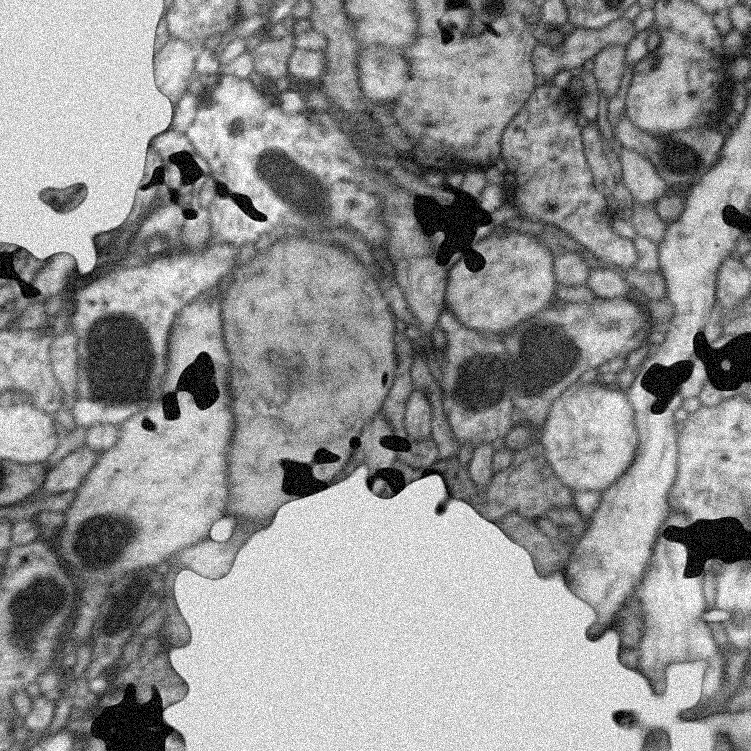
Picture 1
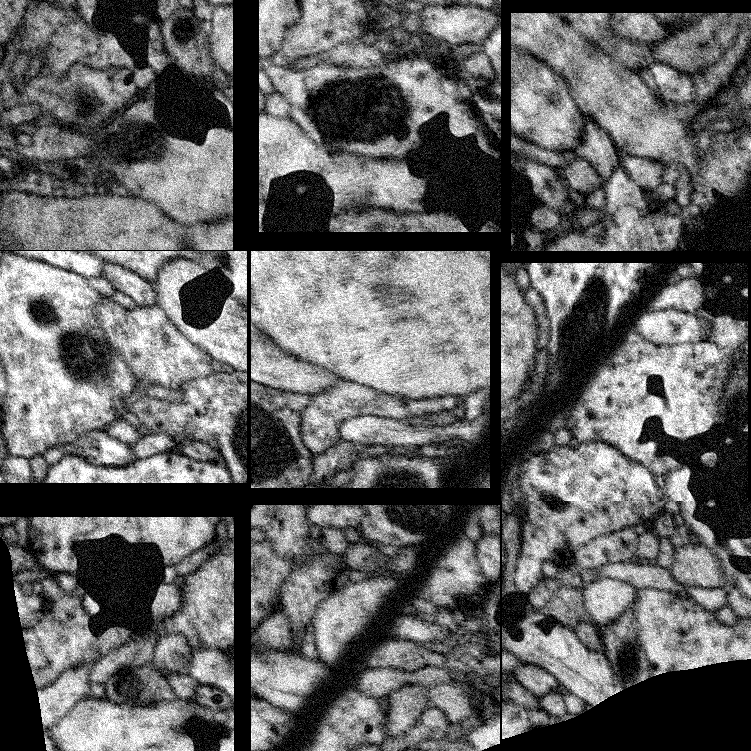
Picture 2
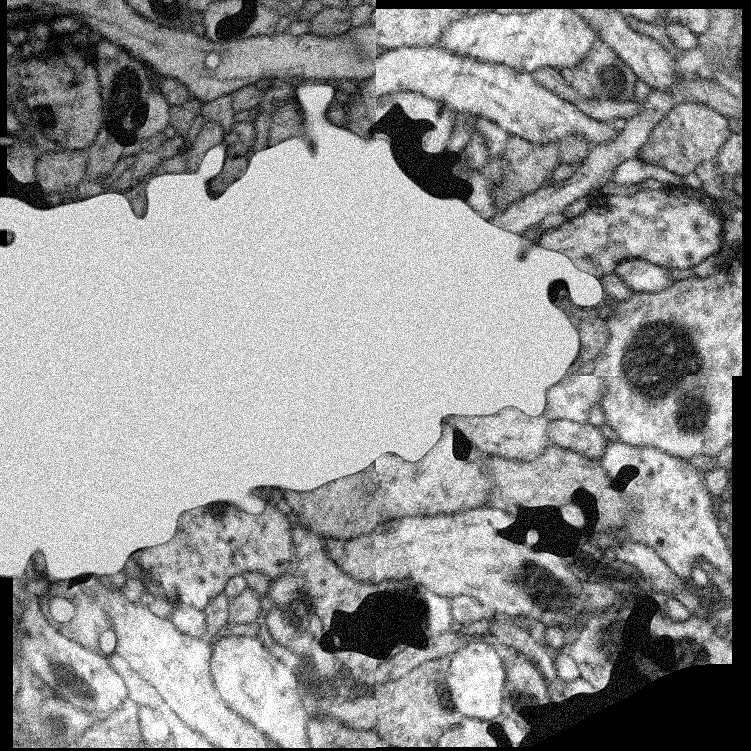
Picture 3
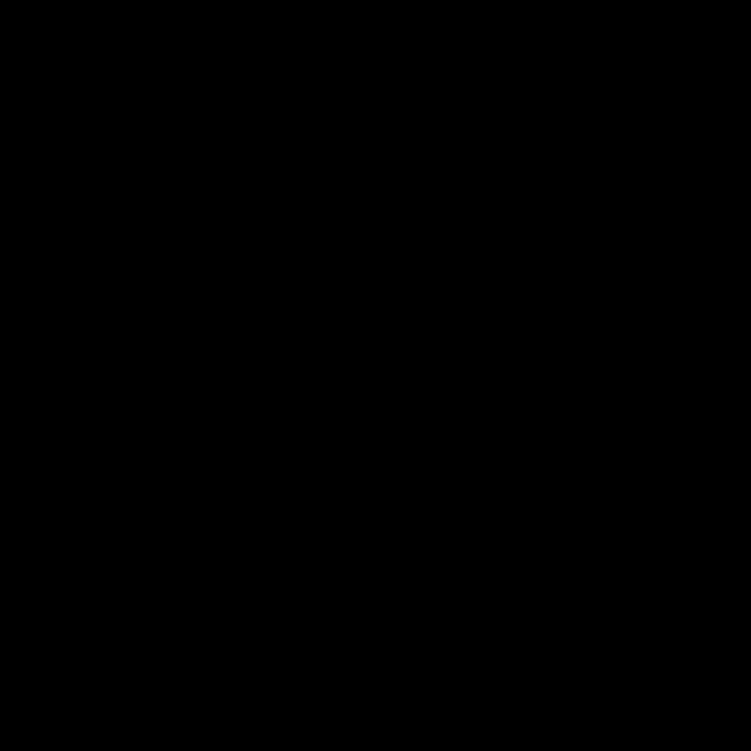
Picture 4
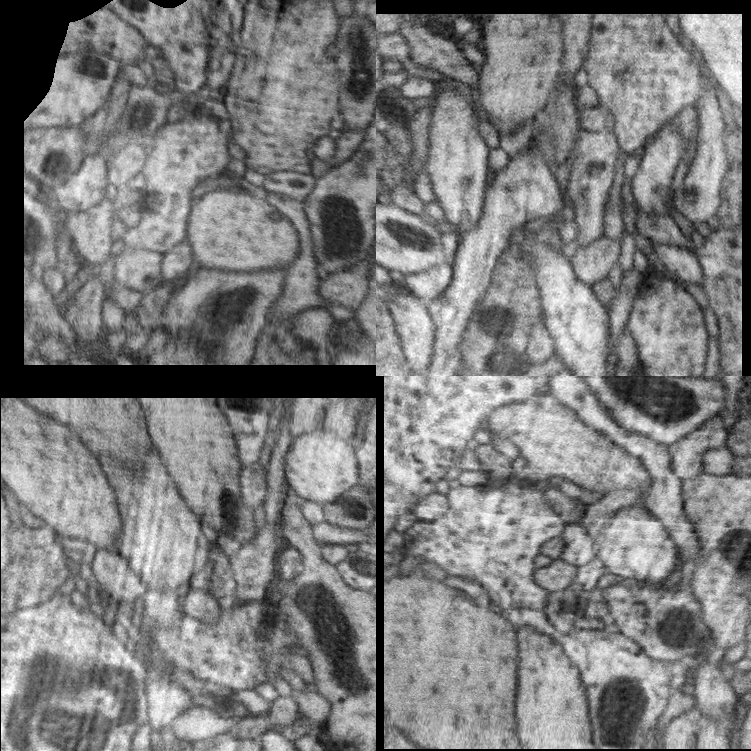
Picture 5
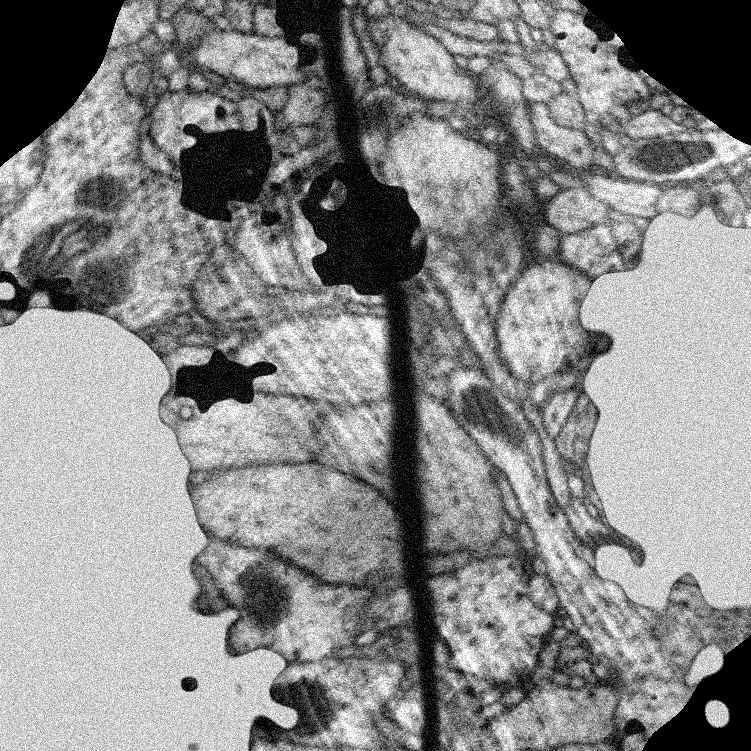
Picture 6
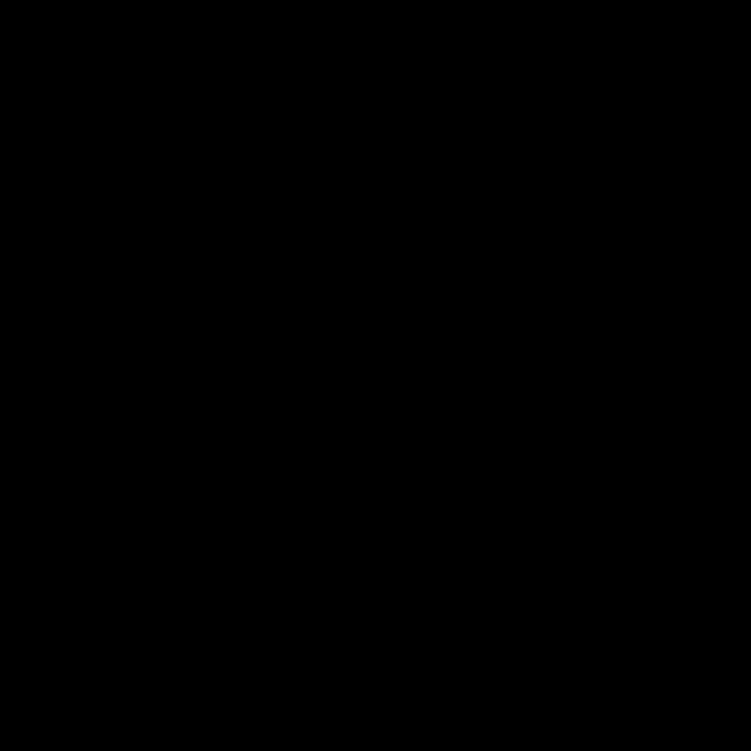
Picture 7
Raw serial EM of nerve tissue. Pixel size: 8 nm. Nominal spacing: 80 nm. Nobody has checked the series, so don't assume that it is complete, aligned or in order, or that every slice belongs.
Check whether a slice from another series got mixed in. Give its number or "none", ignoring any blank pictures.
none

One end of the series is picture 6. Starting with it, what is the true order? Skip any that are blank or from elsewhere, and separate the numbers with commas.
6, 5, 3, 1, 2

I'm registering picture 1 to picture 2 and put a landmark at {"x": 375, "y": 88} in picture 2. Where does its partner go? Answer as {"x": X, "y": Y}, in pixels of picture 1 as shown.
{"x": 101, "y": 338}

